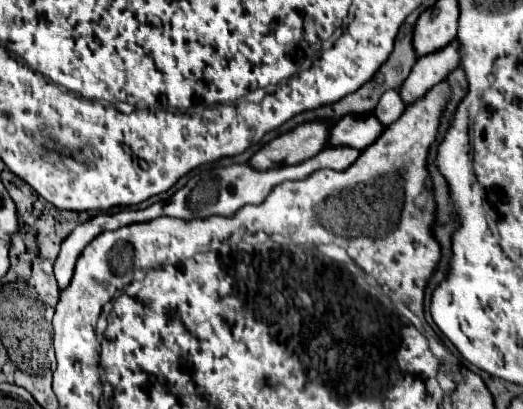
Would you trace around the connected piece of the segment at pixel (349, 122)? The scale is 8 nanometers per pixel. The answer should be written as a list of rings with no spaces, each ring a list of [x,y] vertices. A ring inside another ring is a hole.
[[[374,114],[346,116],[332,124],[330,134],[328,134],[328,146],[330,144],[350,144],[350,148],[364,150],[382,134],[382,130],[384,128]]]

